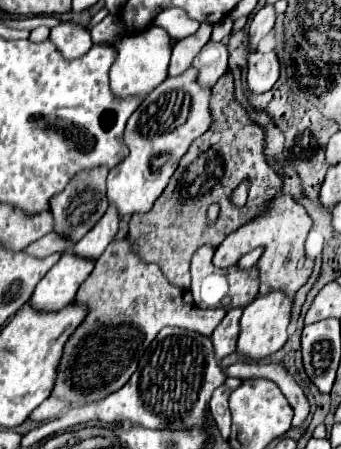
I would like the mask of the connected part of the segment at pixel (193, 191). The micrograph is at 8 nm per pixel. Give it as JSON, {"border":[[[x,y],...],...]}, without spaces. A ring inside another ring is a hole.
{"border":[[[230,71],[212,89],[212,119],[212,127],[190,145],[154,207],[144,215],[132,215],[128,231],[136,253],[146,263],[158,263],[168,281],[184,291],[190,289],[190,259],[198,247],[206,243],[218,247],[236,227],[242,227],[252,217],[256,219],[276,195],[282,195],[282,177],[264,159],[264,129],[236,101]],[[244,179],[250,181],[246,207],[234,207],[230,197]],[[212,203],[220,205],[220,213],[216,223],[208,225],[206,215]]]}

